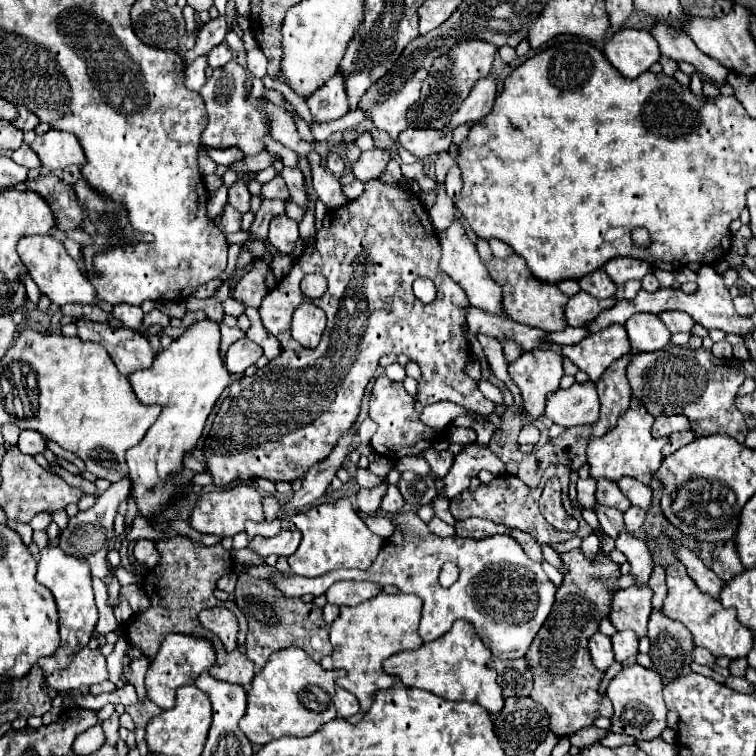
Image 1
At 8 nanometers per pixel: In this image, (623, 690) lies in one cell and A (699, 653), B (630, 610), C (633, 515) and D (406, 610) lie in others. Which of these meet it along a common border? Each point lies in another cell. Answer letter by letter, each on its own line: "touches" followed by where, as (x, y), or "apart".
A: apart
B: apart
C: apart
D: apart

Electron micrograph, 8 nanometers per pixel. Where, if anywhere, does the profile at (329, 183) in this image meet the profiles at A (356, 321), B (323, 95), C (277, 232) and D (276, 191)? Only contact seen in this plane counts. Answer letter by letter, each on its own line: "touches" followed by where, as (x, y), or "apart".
A: touches (338, 206)
B: apart
C: apart
D: apart

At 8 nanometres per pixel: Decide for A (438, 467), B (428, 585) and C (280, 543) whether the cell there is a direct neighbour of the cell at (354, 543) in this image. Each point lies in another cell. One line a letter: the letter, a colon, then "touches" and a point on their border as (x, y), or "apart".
A: apart
B: touches (341, 567)
C: touches (300, 539)

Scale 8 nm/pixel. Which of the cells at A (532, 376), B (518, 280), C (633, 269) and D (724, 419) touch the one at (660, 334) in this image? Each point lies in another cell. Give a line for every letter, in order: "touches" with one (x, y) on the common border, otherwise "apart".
A: apart
B: apart
C: apart
D: touches (652, 350)

